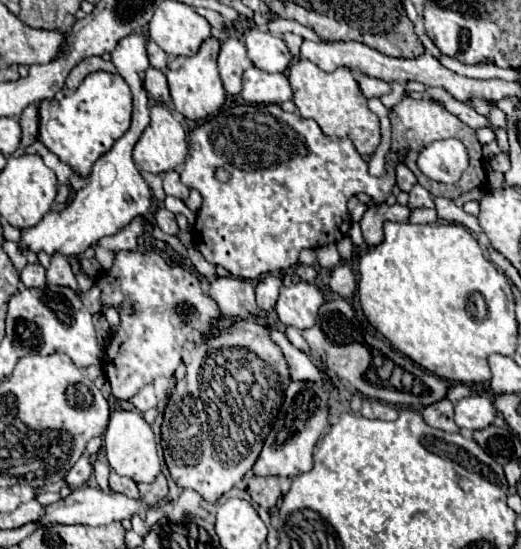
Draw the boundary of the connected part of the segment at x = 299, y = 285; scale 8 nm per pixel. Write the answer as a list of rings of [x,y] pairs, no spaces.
[[[294,282],[292,286],[280,288],[276,312],[284,326],[306,330],[316,322],[322,304],[324,296],[312,282]]]

